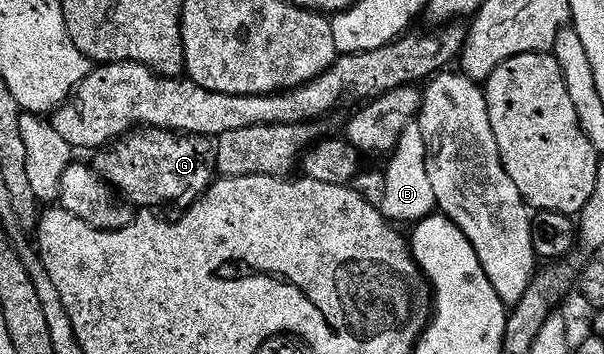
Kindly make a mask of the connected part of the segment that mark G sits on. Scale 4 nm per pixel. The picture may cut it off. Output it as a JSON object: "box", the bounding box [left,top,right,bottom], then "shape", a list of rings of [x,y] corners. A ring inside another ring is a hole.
{"box":[95,127,215,209],"shape":[[[142,127],[100,148],[95,158],[95,170],[114,191],[141,209],[188,209],[215,182],[215,147],[203,135],[182,135],[176,131],[164,131],[161,127]]]}

